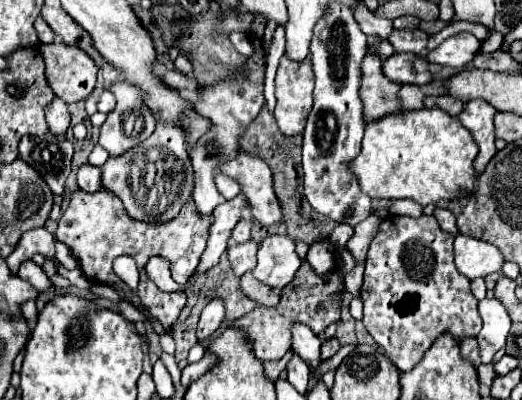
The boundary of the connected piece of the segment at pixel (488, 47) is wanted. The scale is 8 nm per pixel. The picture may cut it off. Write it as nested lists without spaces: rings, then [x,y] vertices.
[[[493,31],[493,33],[489,35],[488,39],[484,41],[480,53],[490,54],[499,50],[503,44],[503,40],[504,36],[501,33]]]

